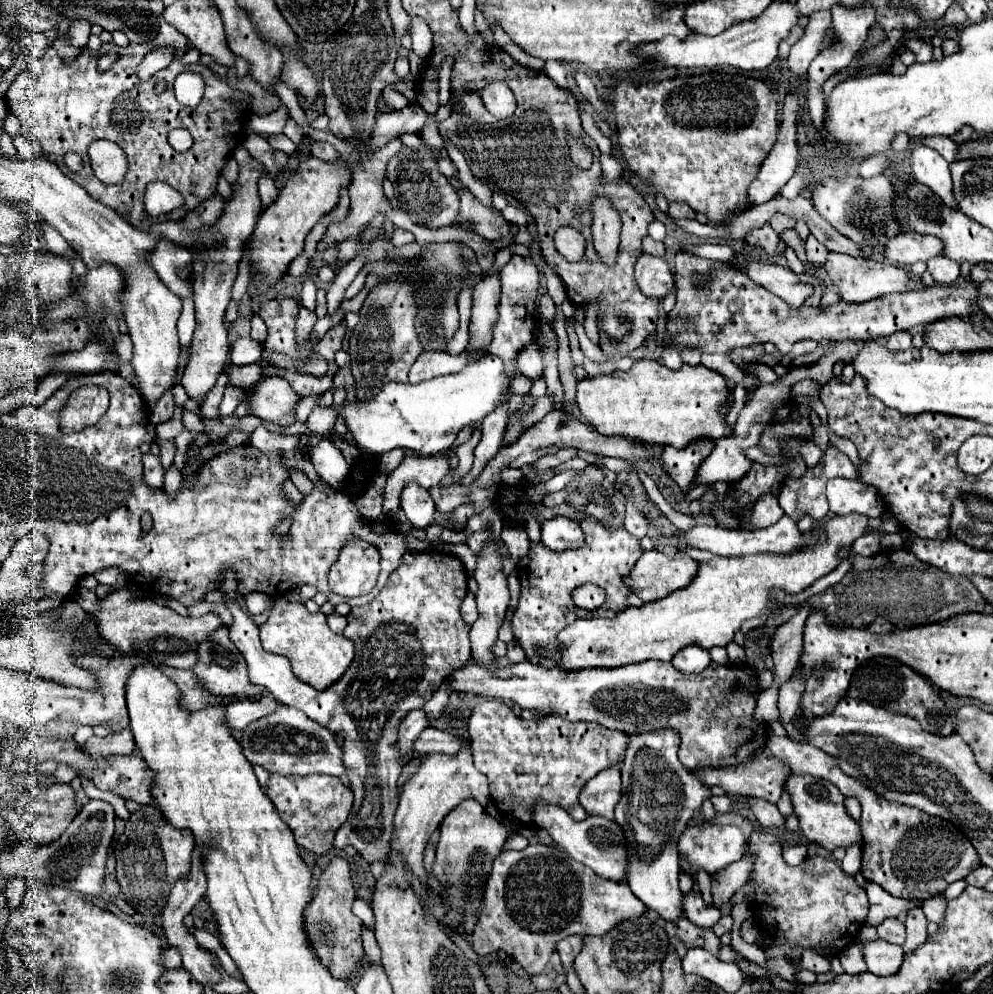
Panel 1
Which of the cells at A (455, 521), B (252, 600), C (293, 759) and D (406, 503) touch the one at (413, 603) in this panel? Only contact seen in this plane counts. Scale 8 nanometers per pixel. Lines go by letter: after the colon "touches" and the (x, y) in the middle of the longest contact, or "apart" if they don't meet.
A: apart
B: touches (248, 611)
C: touches (311, 718)
D: apart

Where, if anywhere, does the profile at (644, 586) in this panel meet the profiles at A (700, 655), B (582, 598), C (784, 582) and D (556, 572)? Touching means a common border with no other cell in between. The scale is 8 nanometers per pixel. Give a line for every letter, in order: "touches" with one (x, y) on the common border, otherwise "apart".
A: apart
B: apart
C: touches (676, 588)
D: touches (629, 572)

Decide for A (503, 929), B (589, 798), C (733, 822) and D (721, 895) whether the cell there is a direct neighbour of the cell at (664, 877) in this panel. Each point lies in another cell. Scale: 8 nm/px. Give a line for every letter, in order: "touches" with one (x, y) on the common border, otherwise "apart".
A: touches (636, 896)
B: touches (621, 790)
C: touches (679, 837)
D: apart

